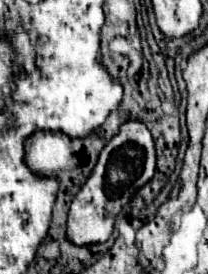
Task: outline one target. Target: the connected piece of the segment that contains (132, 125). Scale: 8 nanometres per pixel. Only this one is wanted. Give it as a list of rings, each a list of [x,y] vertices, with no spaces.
[[[129,119],[121,123],[119,133],[109,139],[109,143],[99,153],[99,161],[89,175],[87,183],[81,187],[77,197],[71,203],[67,237],[77,245],[103,243],[113,231],[115,217],[121,207],[131,199],[131,195],[145,185],[155,173],[155,143],[151,131],[139,119]]]

